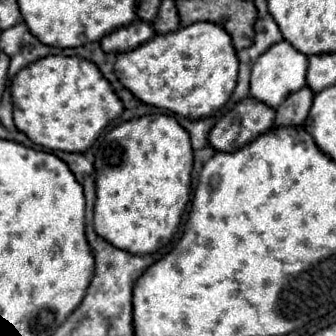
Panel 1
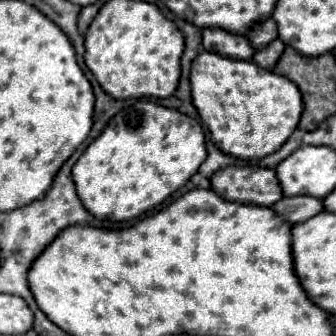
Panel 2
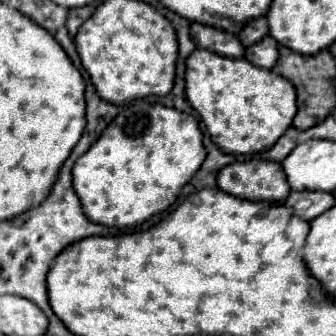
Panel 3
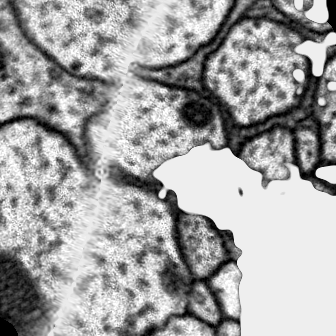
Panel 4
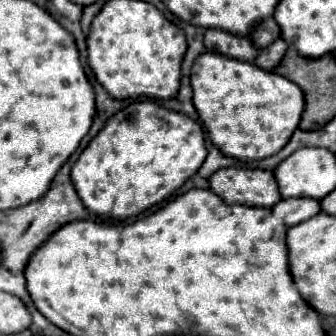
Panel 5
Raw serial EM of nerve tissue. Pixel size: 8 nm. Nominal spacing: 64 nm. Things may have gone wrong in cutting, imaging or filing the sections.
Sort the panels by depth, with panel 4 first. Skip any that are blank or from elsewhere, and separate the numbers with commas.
4, 3, 1, 2, 5

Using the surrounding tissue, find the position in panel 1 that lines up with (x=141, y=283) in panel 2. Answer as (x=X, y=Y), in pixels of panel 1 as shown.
(x=224, y=272)

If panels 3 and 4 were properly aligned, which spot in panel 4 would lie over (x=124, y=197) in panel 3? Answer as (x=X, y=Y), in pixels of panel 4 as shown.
(x=123, y=132)

